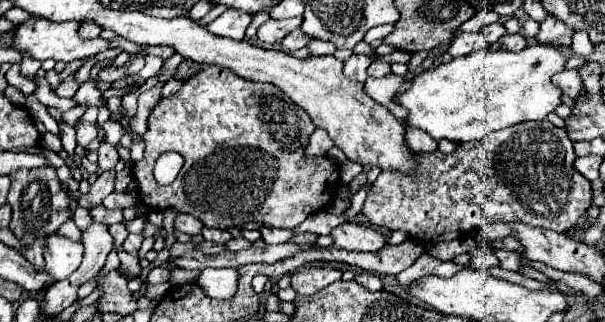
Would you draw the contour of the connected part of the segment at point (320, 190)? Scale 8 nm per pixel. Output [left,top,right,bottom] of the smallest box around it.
[132,67,340,229]

